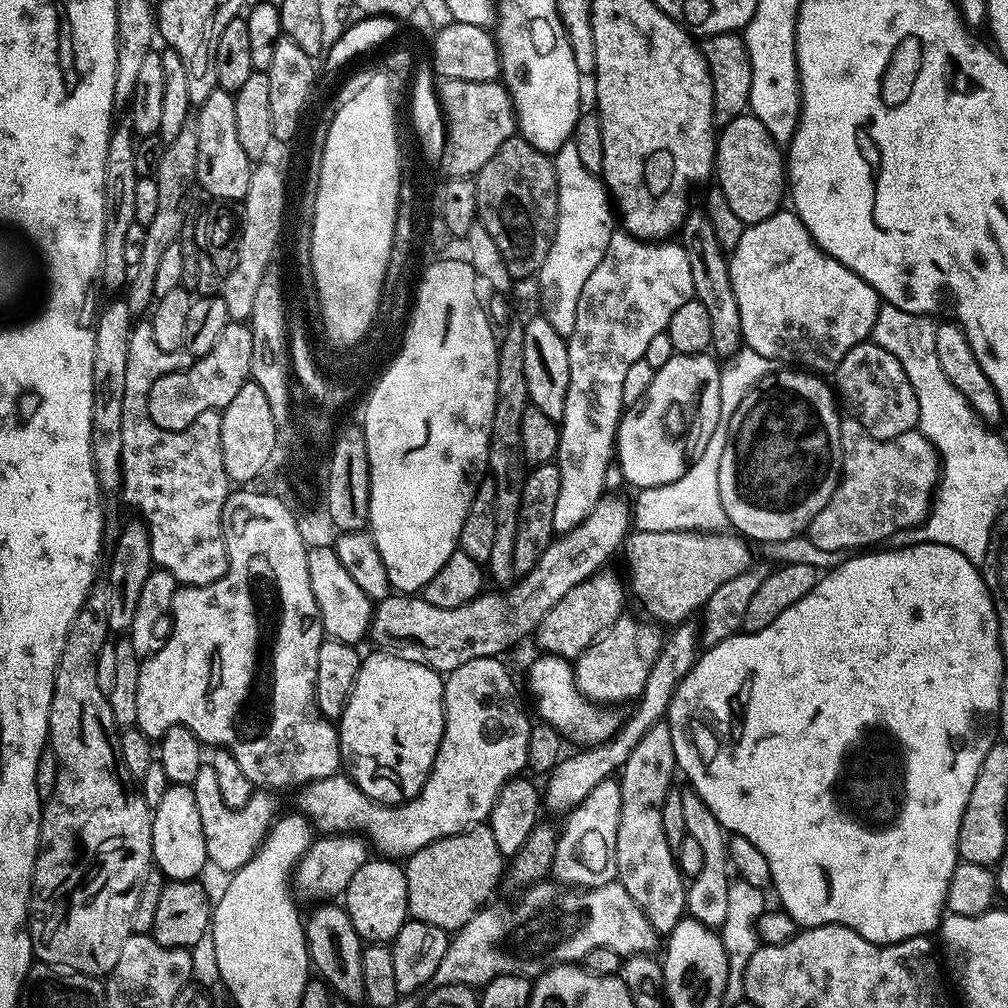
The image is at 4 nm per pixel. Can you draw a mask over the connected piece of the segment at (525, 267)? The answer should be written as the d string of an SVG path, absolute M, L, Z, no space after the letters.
M517 134L502 142L502 148L482 170L476 173L476 193L478 194L478 220L484 230L494 238L498 251L502 253L502 262L506 262L506 270L514 278L520 276L535 277L540 267L546 262L546 254L550 254L552 239L556 233L556 215L558 214L558 186L556 185L556 165L553 157L547 152L530 146L524 137Z

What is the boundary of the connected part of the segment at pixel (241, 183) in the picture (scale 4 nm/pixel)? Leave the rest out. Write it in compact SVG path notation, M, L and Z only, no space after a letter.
M219 86L214 90L214 94L210 94L210 98L206 98L206 102L202 102L194 112L198 126L196 183L208 196L209 194L217 196L215 199L220 202L243 201L246 190L250 190L250 174L254 164L238 142L236 118L233 93Z

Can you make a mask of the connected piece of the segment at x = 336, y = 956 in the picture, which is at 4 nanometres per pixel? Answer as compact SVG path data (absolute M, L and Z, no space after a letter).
M320 902L312 913L307 913L304 920L304 937L308 943L308 959L311 967L318 971L319 979L339 999L347 1000L349 1005L356 1006L364 1000L364 983L362 982L362 954L365 945L350 922L350 914L336 902Z

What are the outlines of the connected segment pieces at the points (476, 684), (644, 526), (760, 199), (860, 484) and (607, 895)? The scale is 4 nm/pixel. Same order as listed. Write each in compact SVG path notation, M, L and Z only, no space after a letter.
M487 656L486 658L474 658L474 662L462 662L462 666L458 666L453 672L444 676L444 733L442 734L442 742L438 746L438 754L434 758L434 766L430 770L430 774L426 778L426 782L422 786L420 793L412 800L408 800L405 804L390 805L377 804L376 801L370 799L366 794L362 794L362 790L356 783L352 781L352 777L347 774L337 774L330 778L322 778L313 784L305 784L299 789L295 807L299 809L312 822L313 829L320 834L362 834L364 839L368 841L373 849L376 848L381 857L384 858L407 858L414 855L418 850L422 850L426 846L430 846L430 842L438 842L447 836L453 836L459 832L467 832L470 828L483 825L487 821L490 810L494 806L494 802L498 798L498 794L502 790L502 786L507 780L513 779L528 768L528 743L530 742L530 730L533 721L528 720L528 712L524 709L524 704L520 701L520 692L516 689L516 684L512 681L512 676L508 673L508 668L503 664L503 659L495 656Z
M741 346L733 356L723 361L718 382L718 426L714 426L714 434L710 434L710 439L706 442L706 450L702 450L702 454L698 454L694 458L694 462L686 470L686 474L682 474L682 478L678 478L666 486L641 488L635 493L636 502L634 500L632 504L632 522L637 531L648 533L665 533L666 530L717 532L727 529L728 515L721 504L722 494L718 494L718 466L722 466L722 450L726 450L730 418L734 414L734 410L738 410L738 406L742 406L742 398L746 398L746 394L750 394L752 388L767 376L772 375L777 368L777 361L762 358L762 354L758 354L758 350L750 350L746 346Z
M739 116L719 129L714 180L745 226L762 222L781 211L780 199L786 196L786 156L756 116Z
M845 415L840 421L840 481L834 494L814 514L806 529L806 537L820 552L844 552L864 550L876 546L879 540L891 541L892 535L906 528L914 528L928 517L940 482L940 456L936 447L918 430L898 434L898 438L879 440L869 434L857 420Z
M545 878L539 884L529 884L519 893L520 896L513 904L500 904L497 908L485 906L470 918L449 939L446 954L442 954L442 962L432 975L432 984L471 984L483 986L499 976L526 976L535 978L541 972L555 968L558 964L575 964L583 961L590 950L605 947L616 951L621 958L652 954L657 951L658 934L654 926L642 914L638 902L626 894L626 886L618 882L585 888L565 886Z

